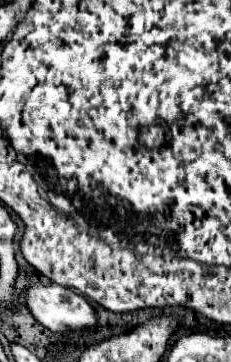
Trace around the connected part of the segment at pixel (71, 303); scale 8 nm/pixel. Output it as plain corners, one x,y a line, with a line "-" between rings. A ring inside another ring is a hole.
33,284
27,288
27,306
37,322
51,332
95,330
97,312
73,290
59,284

